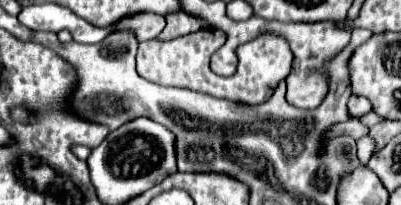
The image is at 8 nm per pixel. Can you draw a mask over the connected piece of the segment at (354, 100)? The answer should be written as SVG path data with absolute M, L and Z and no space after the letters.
M356 94L350 96L347 107L352 118L362 118L364 114L372 112L370 100L368 98L362 98L362 96L356 96Z

